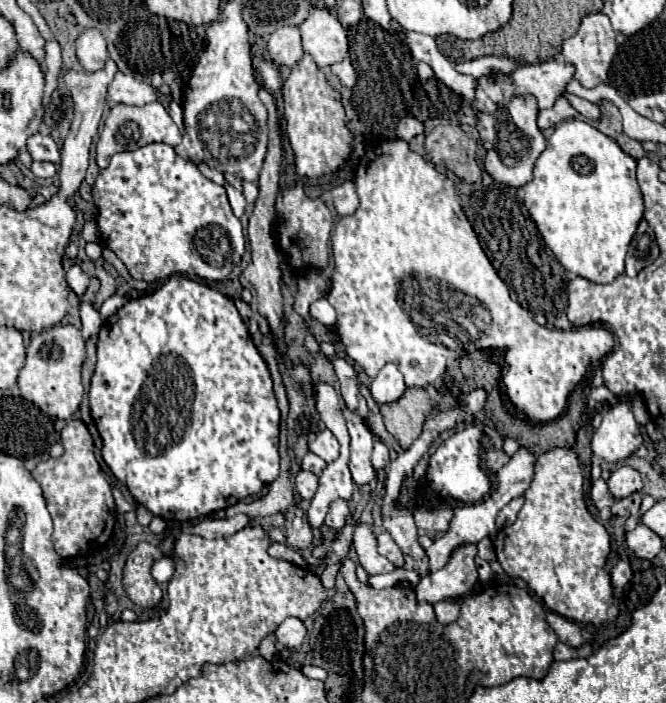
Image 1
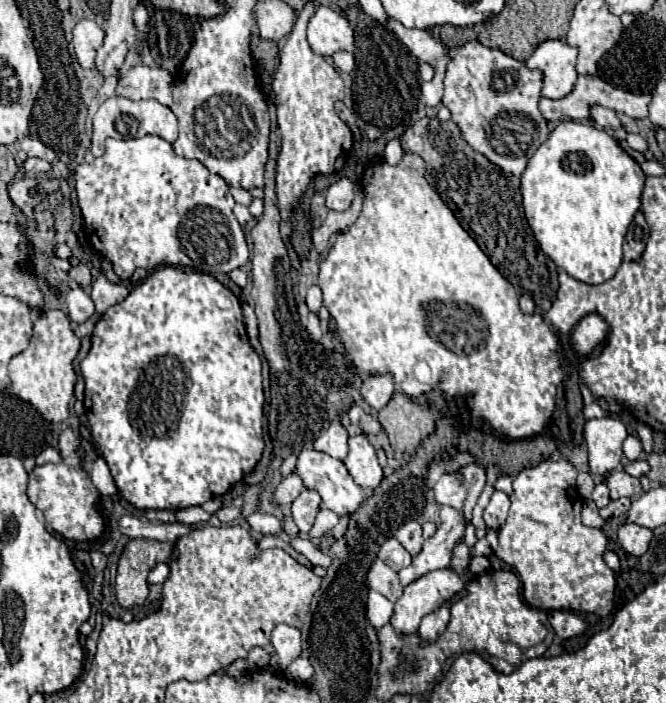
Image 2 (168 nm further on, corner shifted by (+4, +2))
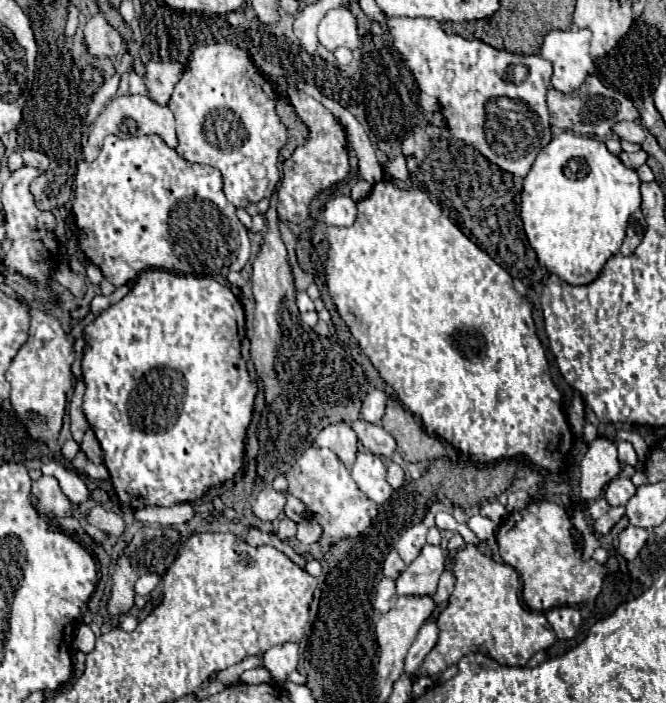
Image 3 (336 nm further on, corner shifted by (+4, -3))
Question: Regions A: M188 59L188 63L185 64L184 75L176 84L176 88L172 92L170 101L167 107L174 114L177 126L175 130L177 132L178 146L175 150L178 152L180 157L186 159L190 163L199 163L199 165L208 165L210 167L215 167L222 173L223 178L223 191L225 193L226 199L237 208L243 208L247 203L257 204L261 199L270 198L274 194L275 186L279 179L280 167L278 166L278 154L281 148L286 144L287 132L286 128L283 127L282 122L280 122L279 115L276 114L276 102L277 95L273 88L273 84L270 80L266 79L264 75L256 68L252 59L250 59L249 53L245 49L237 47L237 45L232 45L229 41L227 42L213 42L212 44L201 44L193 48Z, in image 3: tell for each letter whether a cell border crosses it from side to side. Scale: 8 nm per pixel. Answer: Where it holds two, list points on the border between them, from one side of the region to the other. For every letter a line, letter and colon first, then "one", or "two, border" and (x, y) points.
A: one

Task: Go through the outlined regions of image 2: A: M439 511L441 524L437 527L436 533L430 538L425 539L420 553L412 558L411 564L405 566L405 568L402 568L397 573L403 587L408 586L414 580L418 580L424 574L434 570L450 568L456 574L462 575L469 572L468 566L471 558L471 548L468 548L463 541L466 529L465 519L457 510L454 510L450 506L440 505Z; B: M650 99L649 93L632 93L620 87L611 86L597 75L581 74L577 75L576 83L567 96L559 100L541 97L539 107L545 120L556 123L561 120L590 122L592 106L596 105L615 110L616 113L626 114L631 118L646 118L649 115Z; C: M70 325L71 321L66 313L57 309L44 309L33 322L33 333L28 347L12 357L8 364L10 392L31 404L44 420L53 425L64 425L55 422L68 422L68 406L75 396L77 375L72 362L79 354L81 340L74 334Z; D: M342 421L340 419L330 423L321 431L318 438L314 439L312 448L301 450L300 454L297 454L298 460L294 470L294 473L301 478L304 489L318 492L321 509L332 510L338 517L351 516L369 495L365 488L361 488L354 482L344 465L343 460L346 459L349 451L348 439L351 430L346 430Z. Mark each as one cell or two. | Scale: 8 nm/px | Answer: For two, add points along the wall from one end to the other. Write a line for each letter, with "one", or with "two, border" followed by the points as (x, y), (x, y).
A: two, border (462, 539), (453, 546), (448, 567)
B: one
C: one
D: two, border (312, 448), (324, 451), (342, 461)

